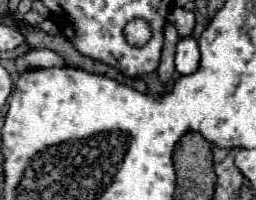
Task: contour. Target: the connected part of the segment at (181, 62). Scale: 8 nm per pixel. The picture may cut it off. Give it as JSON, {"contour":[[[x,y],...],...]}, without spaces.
{"contour":[[[180,37],[176,45],[176,71],[180,75],[194,73],[198,69],[200,53],[198,53],[198,43],[194,37]]]}

